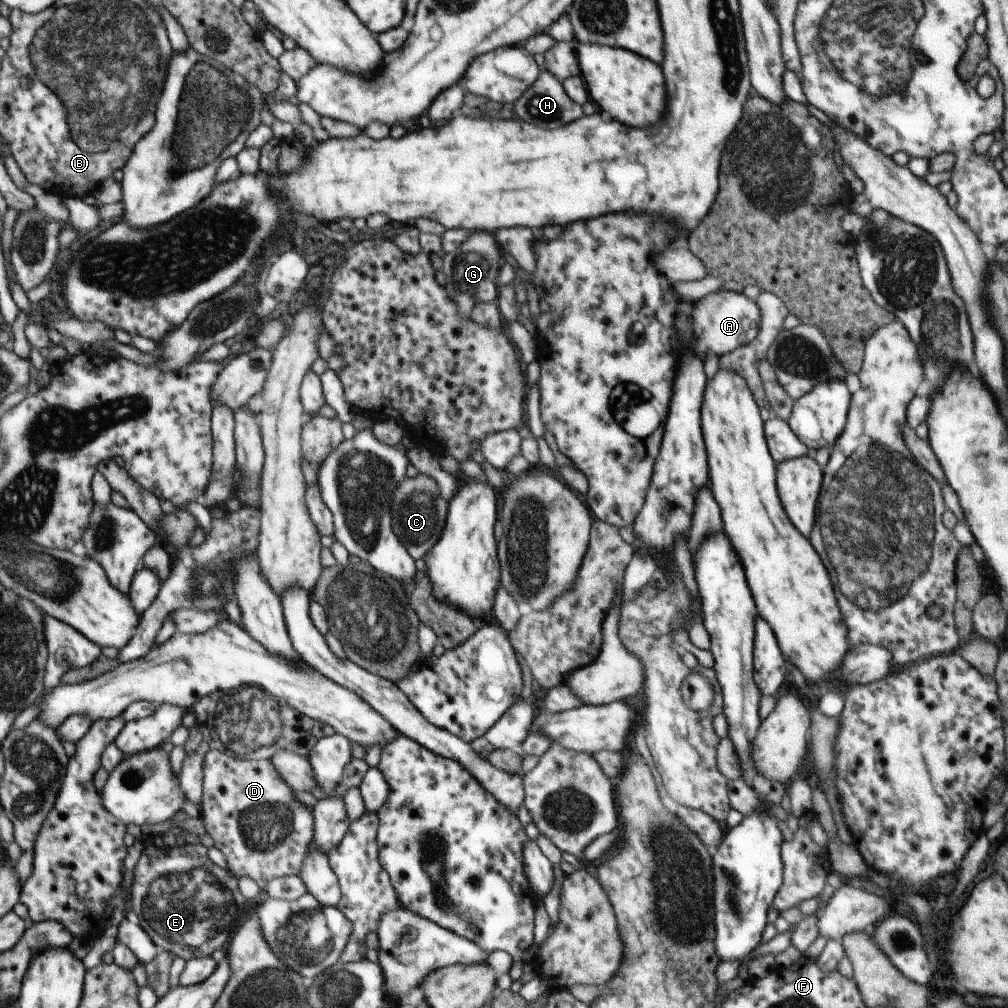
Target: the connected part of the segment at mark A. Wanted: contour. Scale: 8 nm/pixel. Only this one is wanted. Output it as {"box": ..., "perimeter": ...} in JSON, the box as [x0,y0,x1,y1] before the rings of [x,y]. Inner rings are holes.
{"box":[691,289,762,360],"perimeter":[[[720,289],[718,292],[703,296],[693,305],[694,336],[692,336],[692,340],[696,340],[696,342],[692,342],[692,346],[696,350],[691,351],[696,352],[700,356],[700,360],[704,360],[710,352],[714,356],[730,354],[737,348],[756,340],[756,336],[760,332],[762,312],[760,312],[758,304],[749,300],[744,293]]]}

